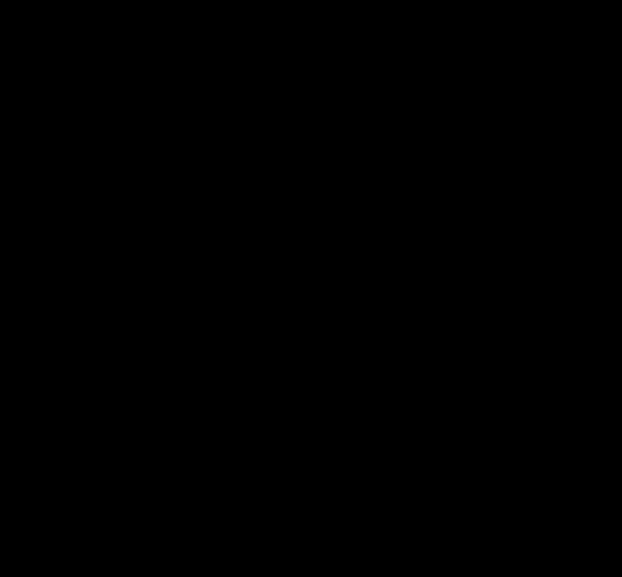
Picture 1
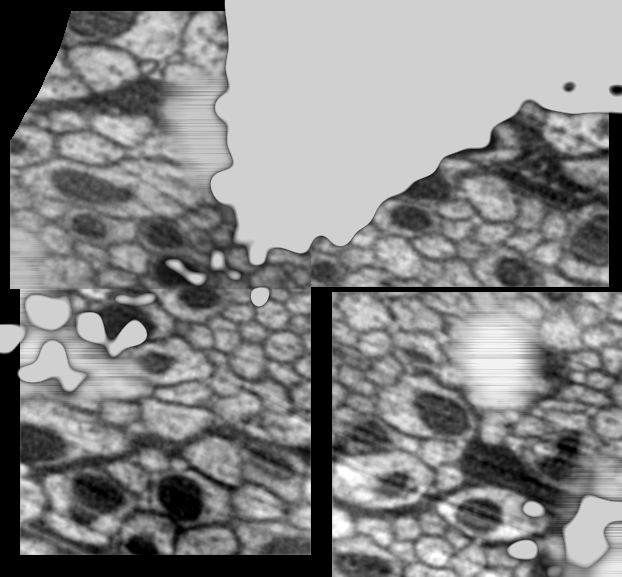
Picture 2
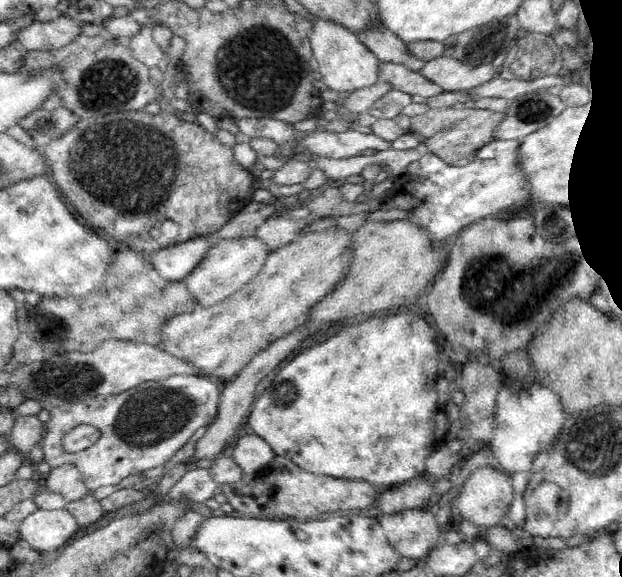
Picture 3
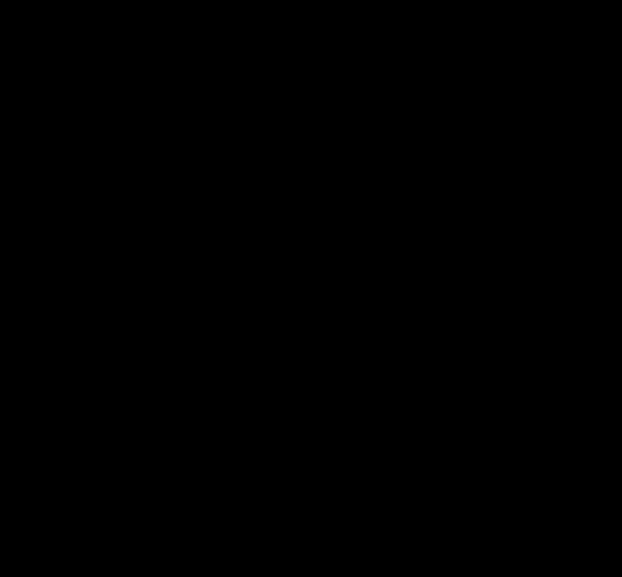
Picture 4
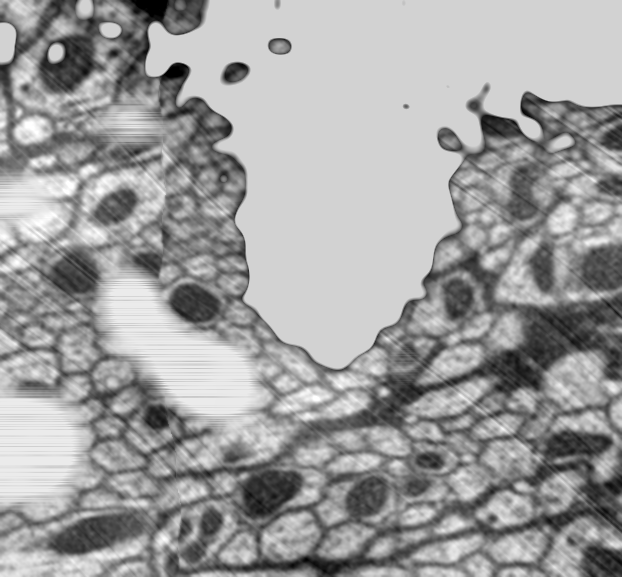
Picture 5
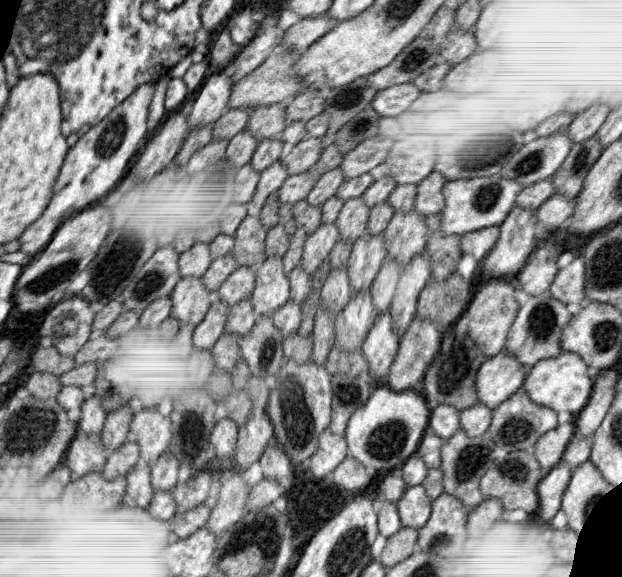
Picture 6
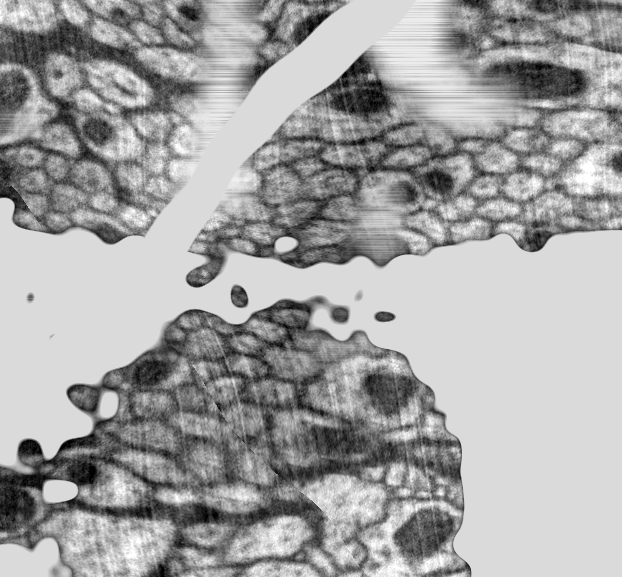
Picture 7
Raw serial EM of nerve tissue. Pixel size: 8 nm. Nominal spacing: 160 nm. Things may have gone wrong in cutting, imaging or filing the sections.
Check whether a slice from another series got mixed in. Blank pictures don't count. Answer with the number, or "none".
3

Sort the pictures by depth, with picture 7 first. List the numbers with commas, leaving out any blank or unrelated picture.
7, 5, 2, 6

